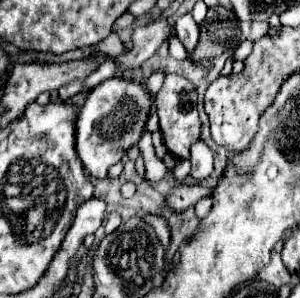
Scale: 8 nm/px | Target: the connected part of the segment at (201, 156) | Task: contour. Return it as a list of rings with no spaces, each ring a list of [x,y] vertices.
[[[196,140],[196,144],[192,144],[192,172],[190,176],[196,180],[204,180],[210,176],[212,172],[212,150],[206,146],[204,140]]]

